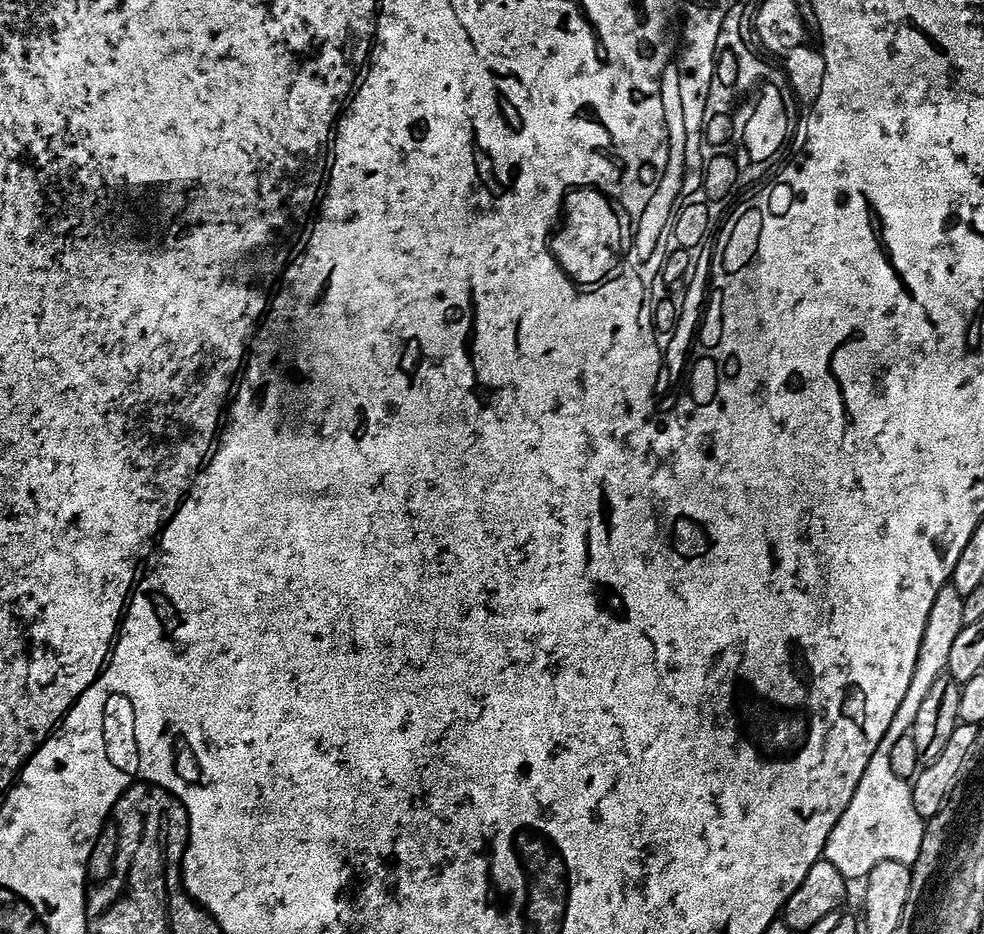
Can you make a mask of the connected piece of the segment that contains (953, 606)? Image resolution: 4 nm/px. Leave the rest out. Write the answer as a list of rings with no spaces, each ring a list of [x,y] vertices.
[[[951,582],[944,584],[942,590],[934,597],[934,603],[930,605],[930,615],[926,617],[926,630],[922,630],[922,642],[918,646],[918,662],[914,662],[914,674],[910,678],[910,686],[906,689],[902,703],[898,705],[898,710],[894,718],[890,721],[890,726],[886,734],[882,734],[882,742],[878,742],[878,750],[870,754],[870,762],[866,762],[866,770],[862,770],[862,778],[858,778],[858,786],[854,786],[854,798],[842,810],[842,818],[834,822],[834,830],[830,830],[830,838],[826,838],[823,859],[830,862],[830,866],[838,869],[838,874],[842,874],[845,881],[863,881],[865,876],[878,866],[878,862],[902,862],[911,866],[914,858],[918,858],[918,849],[922,846],[922,834],[924,833],[924,820],[914,810],[914,798],[912,797],[912,785],[909,781],[902,779],[898,774],[894,774],[894,769],[890,766],[890,749],[898,738],[909,735],[914,726],[914,717],[918,715],[918,710],[922,706],[922,698],[930,691],[930,686],[938,682],[938,678],[945,675],[948,663],[950,662],[950,649],[954,638],[958,638],[958,630],[962,630],[962,602],[964,596],[954,590]]]

